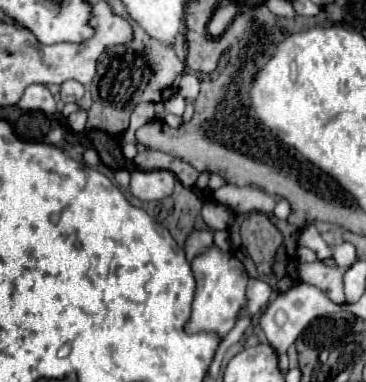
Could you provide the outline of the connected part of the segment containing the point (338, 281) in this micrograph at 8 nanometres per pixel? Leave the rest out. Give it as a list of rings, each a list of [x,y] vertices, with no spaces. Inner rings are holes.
[[[316,261],[316,263],[300,263],[298,265],[298,271],[302,275],[302,281],[308,283],[308,285],[314,285],[314,287],[320,287],[336,303],[344,303],[342,279],[344,279],[346,269],[350,269],[350,267],[326,265],[322,261]],[[332,289],[336,289],[336,291],[332,291]]]

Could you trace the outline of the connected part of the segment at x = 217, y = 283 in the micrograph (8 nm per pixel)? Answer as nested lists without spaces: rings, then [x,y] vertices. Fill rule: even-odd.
[[[216,245],[210,249],[202,251],[192,259],[192,271],[198,283],[198,291],[192,303],[192,317],[190,323],[186,325],[186,331],[198,333],[198,331],[214,331],[220,337],[224,337],[236,323],[236,315],[242,309],[246,297],[244,289],[248,283],[248,273],[246,267],[242,265],[240,259],[236,259],[230,253],[224,253]]]

